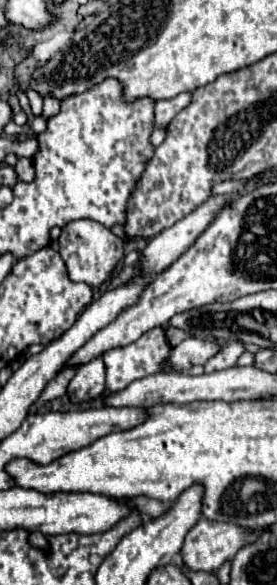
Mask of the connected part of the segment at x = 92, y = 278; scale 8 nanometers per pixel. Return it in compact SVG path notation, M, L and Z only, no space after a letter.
M78 219L74 223L68 223L62 229L58 241L60 241L60 255L66 263L70 281L82 281L88 283L90 287L100 287L102 283L106 283L118 271L120 261L124 257L124 241L92 219Z

